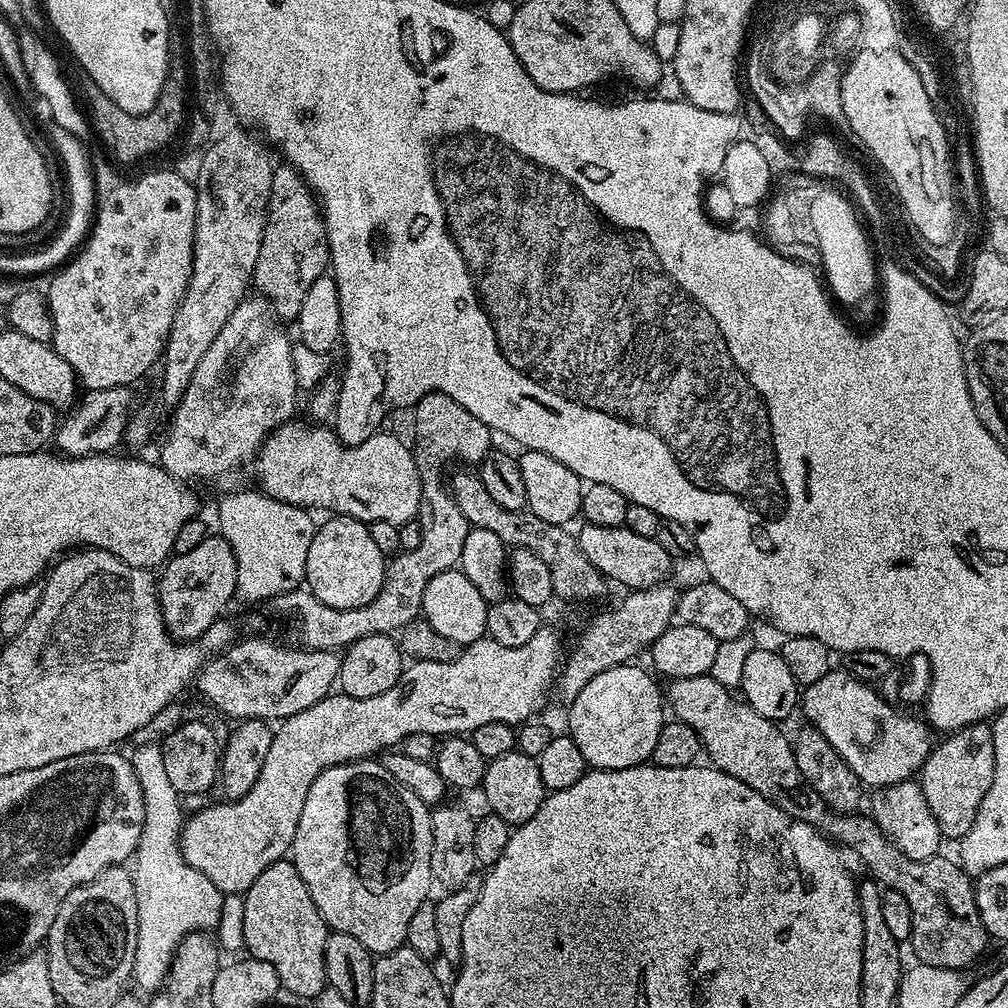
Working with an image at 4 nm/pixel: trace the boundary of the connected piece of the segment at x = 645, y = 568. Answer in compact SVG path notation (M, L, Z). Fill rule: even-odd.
M585 523L583 527L578 532L582 554L586 554L586 558L590 558L590 562L613 585L621 584L624 590L635 590L652 588L669 579L674 561L656 539L642 538L642 534L634 534L634 530L623 526Z

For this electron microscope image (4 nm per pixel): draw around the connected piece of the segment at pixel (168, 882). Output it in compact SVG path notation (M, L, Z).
M159 743L156 744L140 744L133 752L130 752L130 759L134 766L134 774L138 778L138 786L142 786L142 798L144 799L144 821L142 822L142 834L140 841L134 853L134 871L132 872L132 881L134 882L134 890L138 898L138 946L134 950L134 966L132 967L132 975L134 977L134 984L140 988L145 988L148 994L156 991L162 987L166 974L172 965L172 959L176 953L176 948L182 943L186 937L192 932L202 932L205 930L215 929L218 918L222 914L222 902L225 898L225 893L218 890L218 886L214 886L214 882L210 882L210 878L206 878L206 874L202 874L198 870L194 870L194 866L190 866L184 860L184 856L180 852L180 833L183 829L186 819L186 812L180 809L182 803L181 797L174 790L174 786L170 786L170 778L166 778L166 762L162 762L162 754L164 753L163 747Z

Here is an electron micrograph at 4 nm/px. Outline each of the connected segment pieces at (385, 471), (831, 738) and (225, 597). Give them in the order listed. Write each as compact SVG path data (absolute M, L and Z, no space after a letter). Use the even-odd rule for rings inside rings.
M296 423L283 424L264 439L254 461L259 491L299 508L325 508L328 514L353 516L355 520L365 522L390 522L399 526L419 517L422 486L416 457L409 445L407 448L398 437L377 430L366 438L366 442L345 446L331 427L307 428L304 424Z
M833 670L826 674L826 678L818 678L818 682L807 685L802 692L802 712L811 727L817 728L834 750L838 750L840 757L854 770L861 785L869 789L885 788L887 784L897 784L903 780L911 780L919 773L924 759L934 747L933 733L923 719L915 720L907 716L899 707L893 706L885 700L871 683L856 680L849 672Z
M209 534L190 554L173 555L163 565L158 576L160 593L160 613L172 639L177 642L196 642L206 629L225 615L224 607L237 595L236 579L238 578L238 562L234 562L234 550L230 550L230 542L226 542L219 534Z

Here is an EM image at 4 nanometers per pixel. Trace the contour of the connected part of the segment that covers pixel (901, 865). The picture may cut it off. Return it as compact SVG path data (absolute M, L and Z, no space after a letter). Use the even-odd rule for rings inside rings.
M711 674L698 678L672 680L669 685L669 688L666 688L666 704L671 715L677 720L686 722L696 731L701 747L705 755L709 756L709 763L713 767L738 778L739 781L746 782L751 789L762 794L768 801L774 802L783 813L790 814L793 820L806 822L830 837L837 845L842 844L852 850L870 870L869 875L876 883L883 889L894 889L902 894L910 905L910 918L913 919L908 946L912 948L916 956L914 958L919 963L935 968L968 970L968 967L983 954L984 947L990 944L990 937L978 914L974 880L955 859L947 860L944 854L937 854L929 859L909 858L886 838L884 831L869 815L860 816L861 814L856 812L851 814L831 812L831 809L822 802L821 796L802 778L793 743L789 737L787 739L780 733L781 725L775 720L762 718L758 710L744 703L739 695L722 686L722 682L718 682Z

